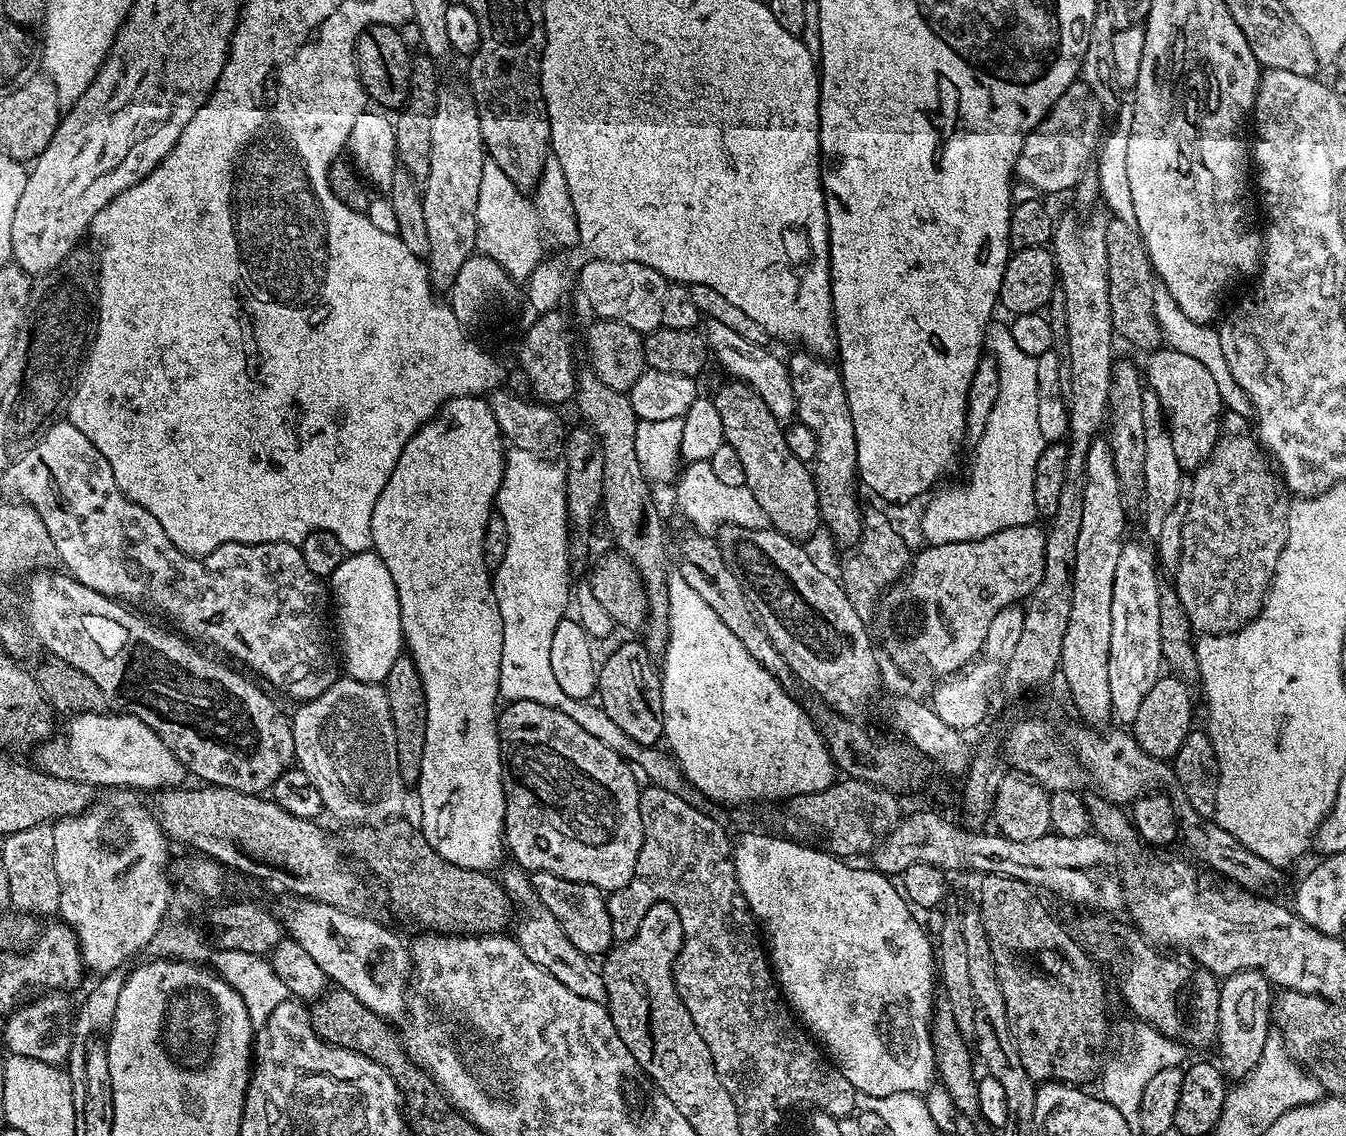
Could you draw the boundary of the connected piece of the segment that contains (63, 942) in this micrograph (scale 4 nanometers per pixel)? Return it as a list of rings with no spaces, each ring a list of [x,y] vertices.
[[[52,922],[43,929],[32,947],[23,954],[12,954],[7,957],[8,973],[4,980],[4,1000],[8,1004],[15,1005],[25,999],[24,991],[27,988],[38,988],[37,991],[69,990],[80,984],[80,972],[82,973],[82,961],[80,958],[80,943],[76,932],[69,924]]]

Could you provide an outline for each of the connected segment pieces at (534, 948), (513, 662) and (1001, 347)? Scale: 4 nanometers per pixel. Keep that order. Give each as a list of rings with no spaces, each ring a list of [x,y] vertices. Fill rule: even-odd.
[[[512,866],[512,869],[502,876],[502,883],[509,901],[516,903],[517,900],[524,907],[520,912],[520,925],[517,926],[516,932],[514,931],[514,939],[526,954],[526,958],[530,958],[530,962],[546,970],[561,982],[562,986],[566,986],[579,997],[605,1003],[605,982],[601,971],[596,966],[595,968],[592,966],[593,961],[582,954],[574,946],[574,942],[570,942],[570,938],[566,938],[566,930],[562,930],[554,914],[550,914],[550,910],[546,910],[546,906],[540,903],[532,885],[531,875],[519,866]]]
[[[512,448],[504,458],[504,473],[496,495],[495,511],[506,522],[508,545],[502,566],[494,569],[494,587],[498,610],[502,614],[502,666],[500,696],[505,701],[533,700],[562,710],[598,742],[610,746],[628,761],[628,739],[606,710],[592,702],[572,700],[562,694],[562,686],[550,670],[550,641],[558,622],[565,619],[564,607],[570,604],[568,568],[570,557],[570,525],[564,469],[558,463],[543,460],[544,456],[524,449]]]
[[[996,322],[989,327],[986,348],[991,359],[995,360],[998,366],[998,402],[994,402],[990,422],[986,422],[986,430],[974,446],[976,457],[972,460],[968,481],[958,485],[957,488],[948,488],[945,492],[937,491],[920,516],[920,532],[925,536],[928,544],[985,540],[998,530],[1033,523],[1038,516],[1034,506],[1034,466],[1038,466],[1038,458],[1042,454],[1046,441],[1042,438],[1042,430],[1038,430],[1036,357],[1019,349],[1014,342],[1011,327],[1007,323]]]

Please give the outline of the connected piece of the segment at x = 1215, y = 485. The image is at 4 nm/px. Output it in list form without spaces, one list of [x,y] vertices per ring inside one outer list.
[[[1221,435],[1214,446],[1214,450],[1208,455],[1208,459],[1199,468],[1195,469],[1193,476],[1196,477],[1193,478],[1192,486],[1190,486],[1189,513],[1186,514],[1186,520],[1182,523],[1181,560],[1180,567],[1174,573],[1174,579],[1176,579],[1174,587],[1178,598],[1182,602],[1182,606],[1186,610],[1188,621],[1191,622],[1193,629],[1200,634],[1227,634],[1235,632],[1237,628],[1244,627],[1248,621],[1259,616],[1261,608],[1264,607],[1268,589],[1272,586],[1272,576],[1276,573],[1276,563],[1286,546],[1289,497],[1286,495],[1286,489],[1281,477],[1270,467],[1263,447],[1251,435],[1249,436]]]

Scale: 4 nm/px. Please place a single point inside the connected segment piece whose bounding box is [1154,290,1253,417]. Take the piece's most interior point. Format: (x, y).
(1202, 341)

